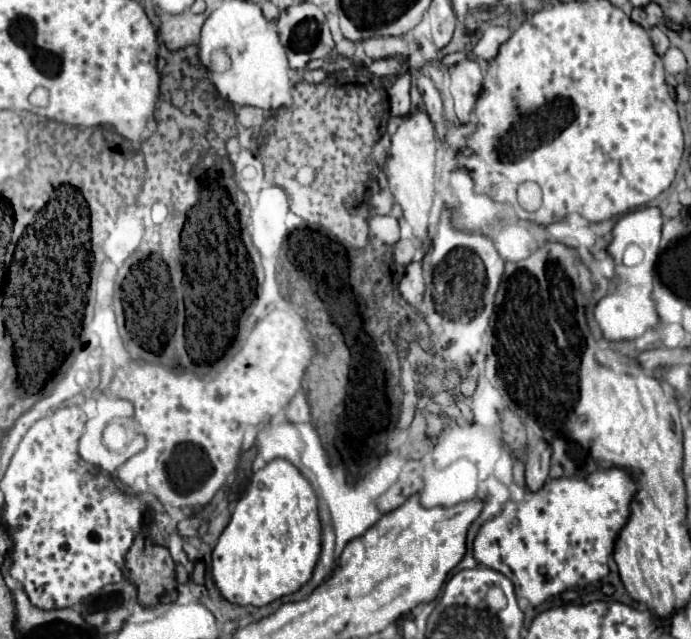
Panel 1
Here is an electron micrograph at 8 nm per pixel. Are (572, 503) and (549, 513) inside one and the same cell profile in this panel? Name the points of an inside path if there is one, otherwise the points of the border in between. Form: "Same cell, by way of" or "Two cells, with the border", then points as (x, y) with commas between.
Same cell, by way of (559, 504)

